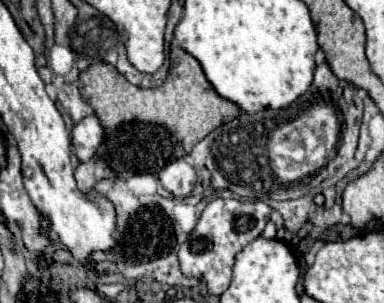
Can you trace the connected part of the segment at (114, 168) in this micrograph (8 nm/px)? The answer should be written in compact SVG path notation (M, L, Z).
M175 43L171 47L171 71L169 71L169 77L165 79L165 85L161 85L161 87L155 87L155 89L135 87L113 65L99 61L95 65L89 65L85 71L81 71L79 89L81 89L81 95L85 97L85 101L89 101L89 105L95 109L95 115L99 117L101 125L105 125L105 141L103 141L97 157L93 157L93 161L89 161L89 163L79 163L79 167L75 169L75 181L83 193L89 193L99 179L105 179L111 175L119 177L125 171L159 175L165 165L189 155L191 149L203 137L207 137L213 129L217 129L219 125L223 125L225 121L231 121L233 117L237 117L241 113L241 109L233 101L223 99L213 89L213 85L207 81L203 69L201 69L199 61L193 55L189 55L187 51L179 51L179 47L175 47Z

